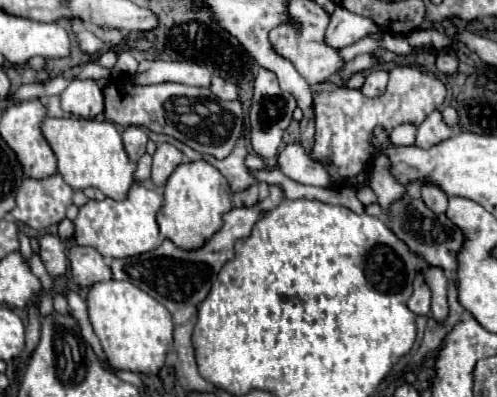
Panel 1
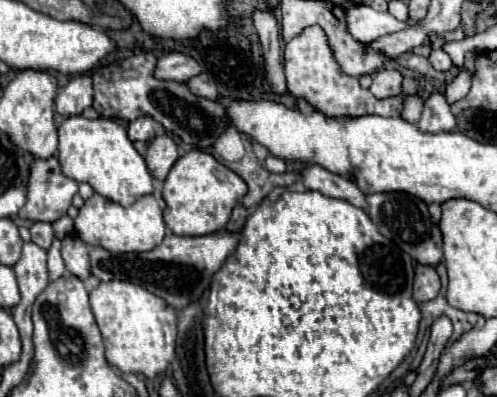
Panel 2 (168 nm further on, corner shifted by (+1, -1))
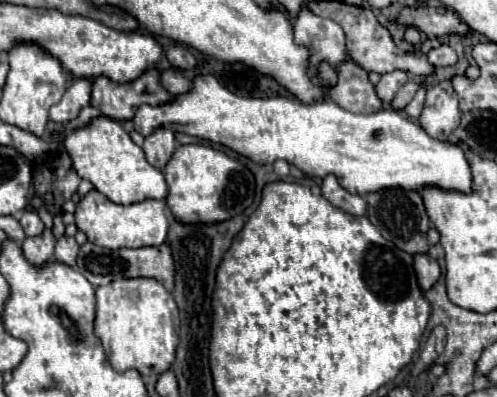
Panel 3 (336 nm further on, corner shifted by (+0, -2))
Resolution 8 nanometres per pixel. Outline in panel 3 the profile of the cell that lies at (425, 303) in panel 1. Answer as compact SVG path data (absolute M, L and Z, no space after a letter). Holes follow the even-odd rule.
M415 255L413 267L415 267L417 283L419 283L421 291L429 291L437 283L437 279L441 275L441 269L439 269L437 261L431 259L429 255Z

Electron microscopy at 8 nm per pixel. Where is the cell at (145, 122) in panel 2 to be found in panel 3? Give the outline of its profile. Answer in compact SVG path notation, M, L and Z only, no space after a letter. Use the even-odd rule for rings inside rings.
M197 75L191 91L179 95L175 103L163 107L139 107L133 125L143 137L159 127L171 127L171 131L225 145L255 163L283 159L311 177L327 177L333 173L341 187L355 195L375 193L389 187L413 191L437 187L473 193L467 145L457 139L433 139L417 123L399 115L395 109L357 115L331 99L307 105L287 97L239 97L225 89L213 75Z

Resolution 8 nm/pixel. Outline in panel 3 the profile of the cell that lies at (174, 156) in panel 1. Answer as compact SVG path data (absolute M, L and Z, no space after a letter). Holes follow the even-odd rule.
M159 129L159 131L153 131L149 137L145 137L145 143L143 143L143 151L145 151L145 157L147 161L163 171L167 161L171 159L171 155L175 153L175 137L173 137L173 131L171 129Z

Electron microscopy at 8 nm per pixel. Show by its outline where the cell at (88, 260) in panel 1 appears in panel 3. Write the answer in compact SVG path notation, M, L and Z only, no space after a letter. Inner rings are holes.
M61 237L57 243L55 243L55 259L69 265L69 267L77 267L77 253L79 253L79 245L73 237Z

